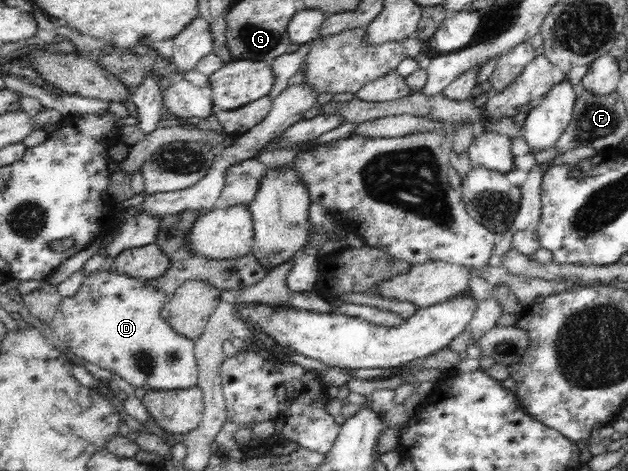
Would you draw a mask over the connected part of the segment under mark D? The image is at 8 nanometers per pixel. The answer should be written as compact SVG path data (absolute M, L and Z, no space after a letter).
M95 270L83 278L79 290L73 296L62 298L51 327L79 361L87 360L110 370L133 385L133 388L144 388L146 391L193 388L198 384L194 341L178 336L167 319L161 317L160 311L167 308L169 296L145 282L110 270Z

